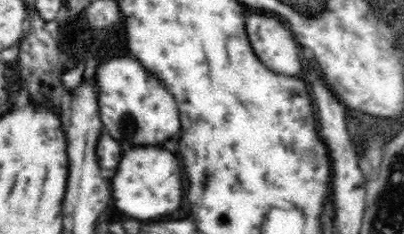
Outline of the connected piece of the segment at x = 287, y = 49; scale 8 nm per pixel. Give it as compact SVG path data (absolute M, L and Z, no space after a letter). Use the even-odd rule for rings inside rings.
M248 16L246 30L250 30L250 44L262 63L276 74L296 77L300 72L300 48L291 30L268 16Z

